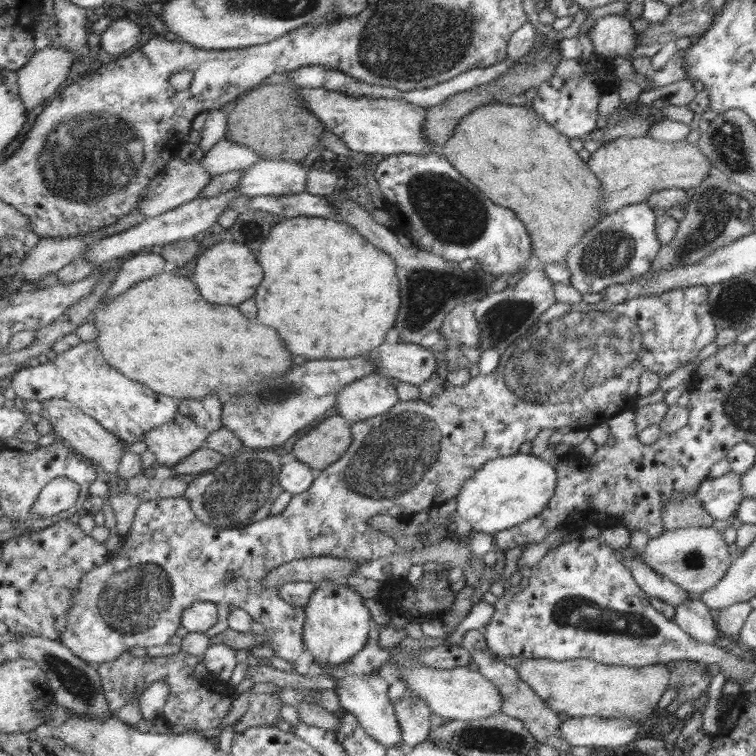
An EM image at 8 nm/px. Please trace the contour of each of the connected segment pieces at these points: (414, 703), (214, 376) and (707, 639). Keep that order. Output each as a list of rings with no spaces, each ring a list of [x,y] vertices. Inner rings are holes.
[[[404,680],[390,685],[390,699],[403,731],[404,742],[410,749],[428,740],[431,728],[432,707],[422,696],[417,696]]]
[[[162,272],[152,276],[151,278],[139,281],[135,286],[129,287],[129,290],[123,292],[108,303],[103,303],[99,309],[95,311],[95,327],[99,329],[99,338],[97,338],[97,345],[101,347],[101,351],[105,354],[105,359],[108,360],[109,365],[115,366],[123,375],[135,379],[147,387],[159,391],[160,394],[168,395],[171,399],[183,400],[185,398],[205,399],[209,398],[209,394],[219,394],[219,396],[233,396],[237,392],[241,392],[243,388],[247,388],[249,382],[261,382],[265,378],[275,378],[275,376],[283,376],[287,374],[287,370],[291,370],[291,352],[283,346],[279,332],[275,328],[269,326],[261,326],[251,322],[249,318],[245,318],[241,314],[239,306],[233,305],[216,305],[209,302],[208,299],[200,293],[197,283],[191,278],[186,278],[174,272]]]
[[[687,600],[674,606],[672,621],[685,634],[691,635],[697,642],[711,643],[717,636],[717,629],[713,624],[714,614],[697,600]]]

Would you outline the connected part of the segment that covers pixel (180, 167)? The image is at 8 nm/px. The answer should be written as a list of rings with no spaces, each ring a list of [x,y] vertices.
[[[180,156],[172,158],[168,167],[158,187],[137,206],[145,218],[159,216],[195,200],[213,178],[203,162],[187,162]]]

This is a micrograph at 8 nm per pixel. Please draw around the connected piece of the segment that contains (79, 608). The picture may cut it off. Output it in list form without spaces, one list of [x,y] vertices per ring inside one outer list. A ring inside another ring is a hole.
[[[687,286],[679,290],[666,290],[665,292],[652,294],[651,296],[627,298],[619,304],[607,302],[603,298],[597,303],[589,304],[584,301],[573,304],[557,301],[550,307],[550,310],[541,315],[540,321],[525,334],[525,337],[519,338],[515,342],[515,345],[512,345],[505,351],[500,359],[499,368],[495,370],[495,373],[489,375],[479,374],[471,378],[464,386],[449,385],[445,390],[439,390],[437,394],[431,396],[429,402],[423,402],[421,399],[401,401],[384,415],[381,414],[352,424],[353,444],[349,448],[348,453],[340,461],[318,472],[311,488],[307,492],[302,492],[302,494],[293,495],[285,511],[271,515],[259,522],[254,522],[242,529],[221,529],[201,522],[201,519],[197,518],[196,511],[192,509],[191,501],[185,496],[179,498],[155,498],[143,501],[137,509],[132,530],[129,531],[129,534],[123,535],[125,544],[117,553],[111,554],[107,564],[90,570],[83,577],[80,590],[73,597],[74,605],[68,612],[67,628],[61,634],[59,640],[65,646],[68,646],[79,658],[86,660],[88,663],[94,662],[100,665],[103,662],[117,660],[123,653],[127,653],[128,650],[135,648],[135,646],[149,648],[149,646],[165,646],[165,644],[169,644],[169,638],[173,638],[177,634],[177,630],[183,626],[185,609],[188,609],[191,605],[196,605],[197,602],[213,602],[225,604],[226,606],[240,606],[241,608],[245,608],[255,621],[262,623],[266,634],[268,634],[271,643],[265,645],[271,648],[279,657],[295,662],[303,654],[303,648],[306,645],[304,641],[306,609],[305,607],[295,607],[291,603],[287,603],[285,599],[281,599],[281,592],[279,590],[264,584],[264,578],[268,577],[268,574],[273,569],[297,559],[320,557],[321,555],[335,558],[349,557],[363,562],[403,552],[403,550],[394,545],[395,538],[393,535],[375,531],[367,524],[367,520],[371,516],[377,516],[377,514],[390,514],[399,520],[407,521],[416,512],[427,511],[434,506],[439,507],[445,504],[450,498],[456,498],[456,496],[459,496],[463,485],[486,463],[497,458],[518,454],[523,442],[529,442],[542,430],[551,428],[551,406],[553,406],[553,428],[555,428],[555,431],[561,428],[561,426],[569,426],[573,430],[577,430],[577,428],[591,428],[591,424],[597,424],[597,408],[599,408],[599,420],[605,420],[605,412],[611,416],[611,414],[616,415],[621,411],[633,411],[635,409],[635,402],[639,399],[639,396],[636,394],[639,376],[645,373],[646,370],[650,370],[651,373],[655,373],[657,376],[665,377],[675,370],[675,368],[694,361],[698,352],[715,339],[717,330],[711,319],[711,314],[708,312],[708,291],[709,287],[706,286]]]

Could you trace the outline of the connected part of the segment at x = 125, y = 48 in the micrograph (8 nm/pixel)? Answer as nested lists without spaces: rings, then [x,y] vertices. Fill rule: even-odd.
[[[128,18],[112,21],[101,34],[104,52],[109,53],[113,58],[127,54],[133,46],[139,44],[143,34],[141,27],[144,26],[131,22]]]

